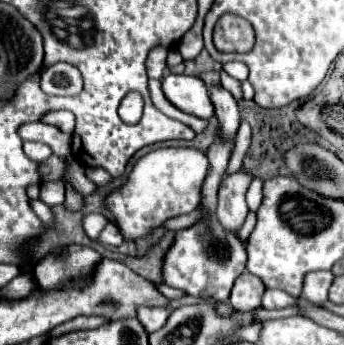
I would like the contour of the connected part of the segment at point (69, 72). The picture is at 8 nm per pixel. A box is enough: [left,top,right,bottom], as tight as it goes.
[41,63,83,95]

